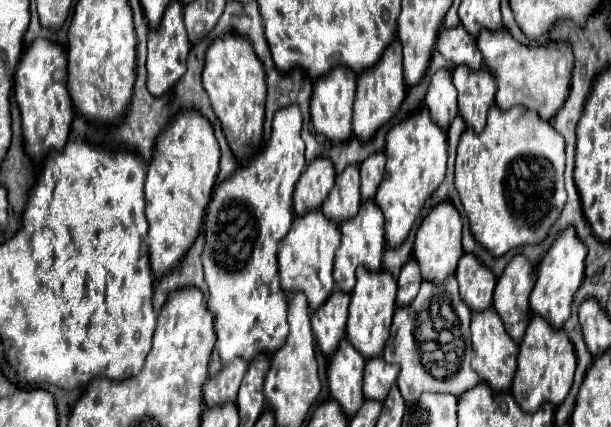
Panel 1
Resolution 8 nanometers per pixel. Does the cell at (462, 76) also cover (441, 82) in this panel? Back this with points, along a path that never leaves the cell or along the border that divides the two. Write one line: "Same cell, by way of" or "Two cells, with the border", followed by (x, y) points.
Two cells, with the border (452, 71), (451, 78), (453, 84), (455, 85), (455, 88), (457, 89), (458, 115)

